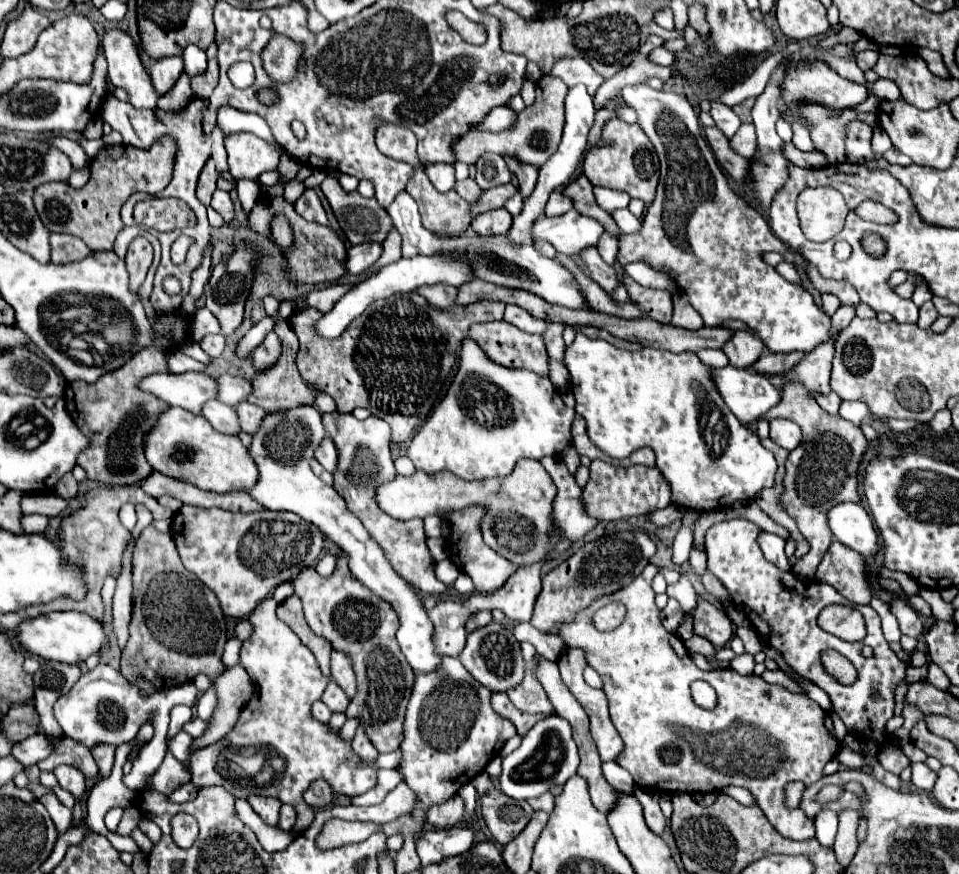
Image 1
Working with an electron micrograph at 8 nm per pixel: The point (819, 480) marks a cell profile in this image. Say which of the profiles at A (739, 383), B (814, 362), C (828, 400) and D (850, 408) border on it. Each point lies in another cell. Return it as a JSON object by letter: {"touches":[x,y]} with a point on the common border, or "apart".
{"A":{"touches":[780,400]},"B":{"touches":[801,386]},"C":{"touches":[823,409]},"D":{"touches":[848,420]}}

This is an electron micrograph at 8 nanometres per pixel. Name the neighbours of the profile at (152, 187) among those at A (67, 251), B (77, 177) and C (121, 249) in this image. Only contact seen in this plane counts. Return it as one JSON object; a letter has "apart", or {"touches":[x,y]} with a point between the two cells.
{"A":{"touches":[75,236]},"B":{"touches":[83,185]},"C":{"touches":[116,237]}}

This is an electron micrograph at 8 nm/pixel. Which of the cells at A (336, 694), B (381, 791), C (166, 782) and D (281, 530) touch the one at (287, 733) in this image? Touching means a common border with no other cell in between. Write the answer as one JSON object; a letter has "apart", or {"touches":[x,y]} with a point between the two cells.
{"A":{"touches":[325,689]},"B":{"touches":[365,791]},"C":{"touches":[191,770]},"D":{"touches":[258,604]}}

